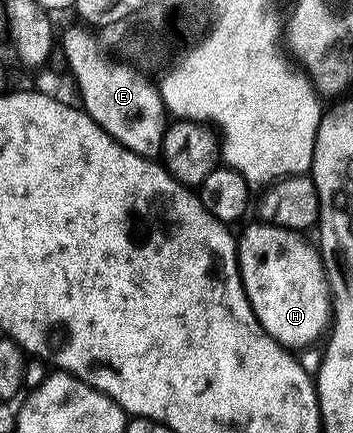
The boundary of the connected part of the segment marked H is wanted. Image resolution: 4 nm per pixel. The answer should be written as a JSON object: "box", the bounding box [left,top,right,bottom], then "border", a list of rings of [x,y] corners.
{"box":[237,222,333,350],"border":[[[274,222],[251,224],[237,236],[239,254],[239,277],[243,280],[243,289],[251,303],[255,317],[261,326],[277,343],[288,349],[296,350],[302,344],[311,343],[323,330],[328,329],[333,316],[331,289],[327,286],[327,275],[323,269],[323,257],[314,243],[306,239],[304,233],[294,232],[292,228],[283,228]]]}

